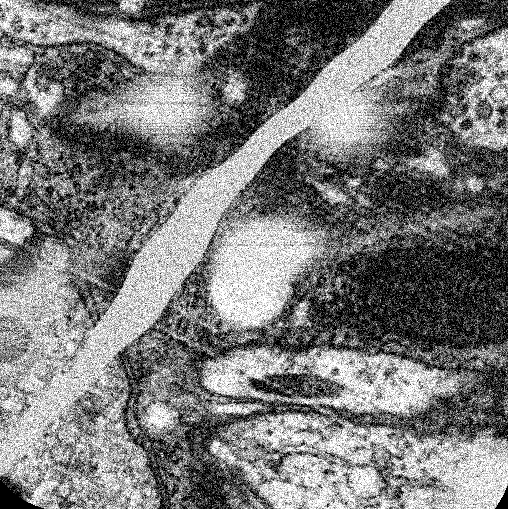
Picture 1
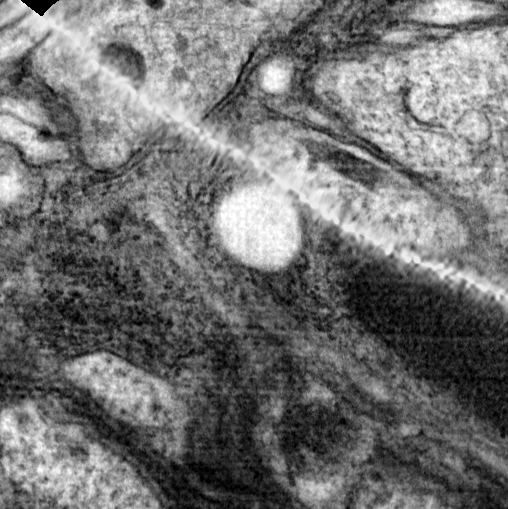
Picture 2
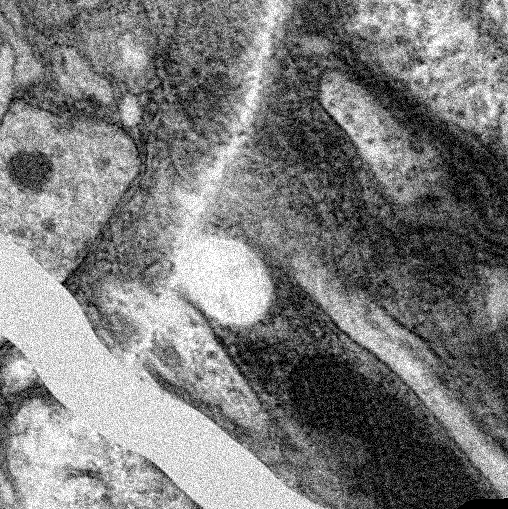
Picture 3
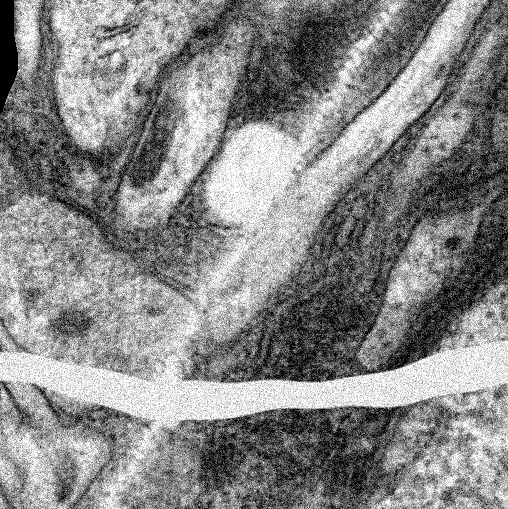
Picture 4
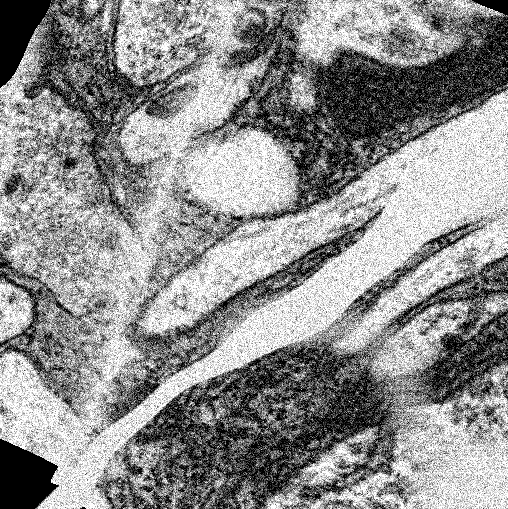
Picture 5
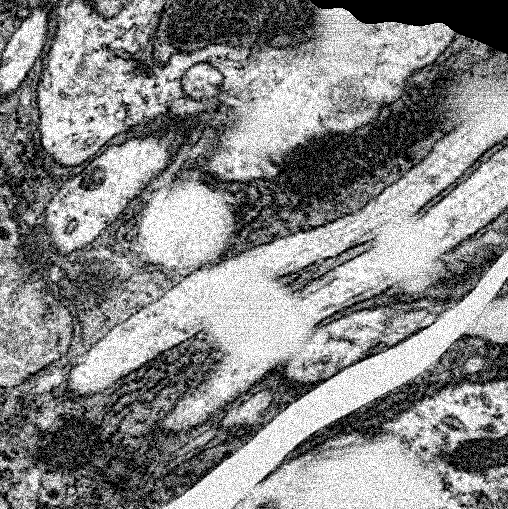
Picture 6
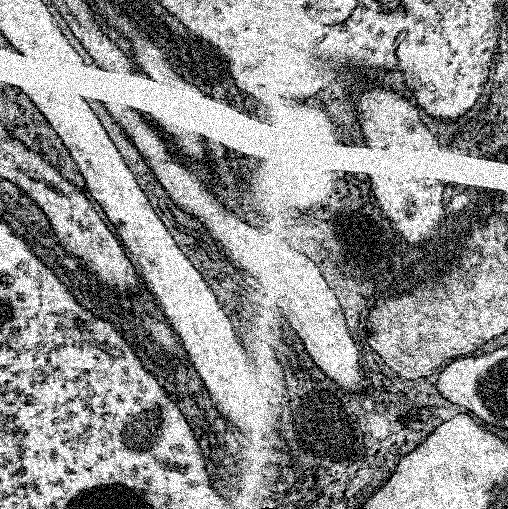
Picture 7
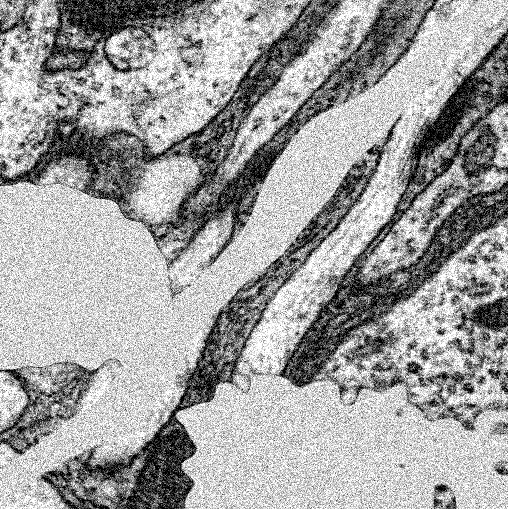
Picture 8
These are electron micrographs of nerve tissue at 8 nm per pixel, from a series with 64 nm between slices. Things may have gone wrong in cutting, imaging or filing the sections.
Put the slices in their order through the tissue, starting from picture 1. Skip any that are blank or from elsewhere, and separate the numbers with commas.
1, 2, 3, 4, 5, 6, 7, 8

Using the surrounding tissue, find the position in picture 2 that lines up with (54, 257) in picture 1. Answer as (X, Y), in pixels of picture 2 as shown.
(111, 148)

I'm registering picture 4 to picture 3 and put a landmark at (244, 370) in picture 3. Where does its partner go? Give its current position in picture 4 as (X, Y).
(250, 72)

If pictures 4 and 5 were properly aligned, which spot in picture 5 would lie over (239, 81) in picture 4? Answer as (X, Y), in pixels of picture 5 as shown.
(261, 89)

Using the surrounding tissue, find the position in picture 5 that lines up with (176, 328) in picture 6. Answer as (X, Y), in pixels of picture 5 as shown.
(235, 278)

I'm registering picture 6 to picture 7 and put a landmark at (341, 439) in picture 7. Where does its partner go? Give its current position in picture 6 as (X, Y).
(50, 460)

